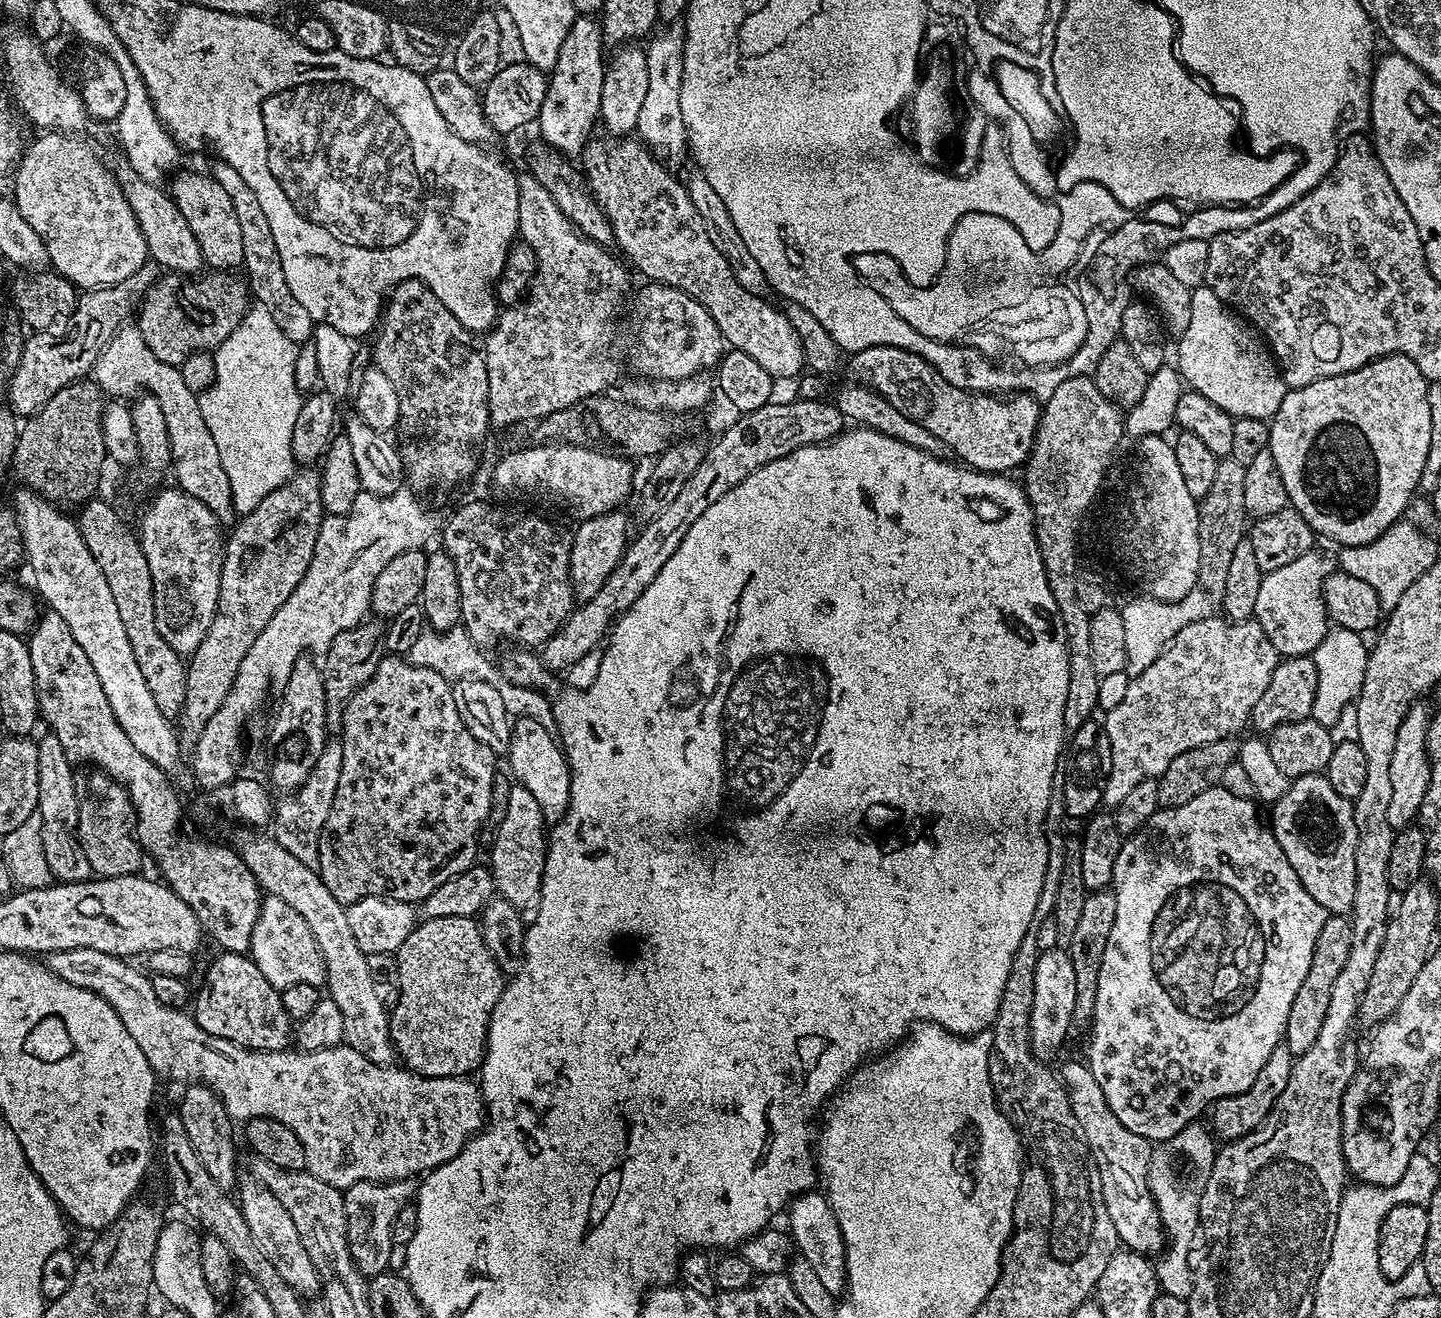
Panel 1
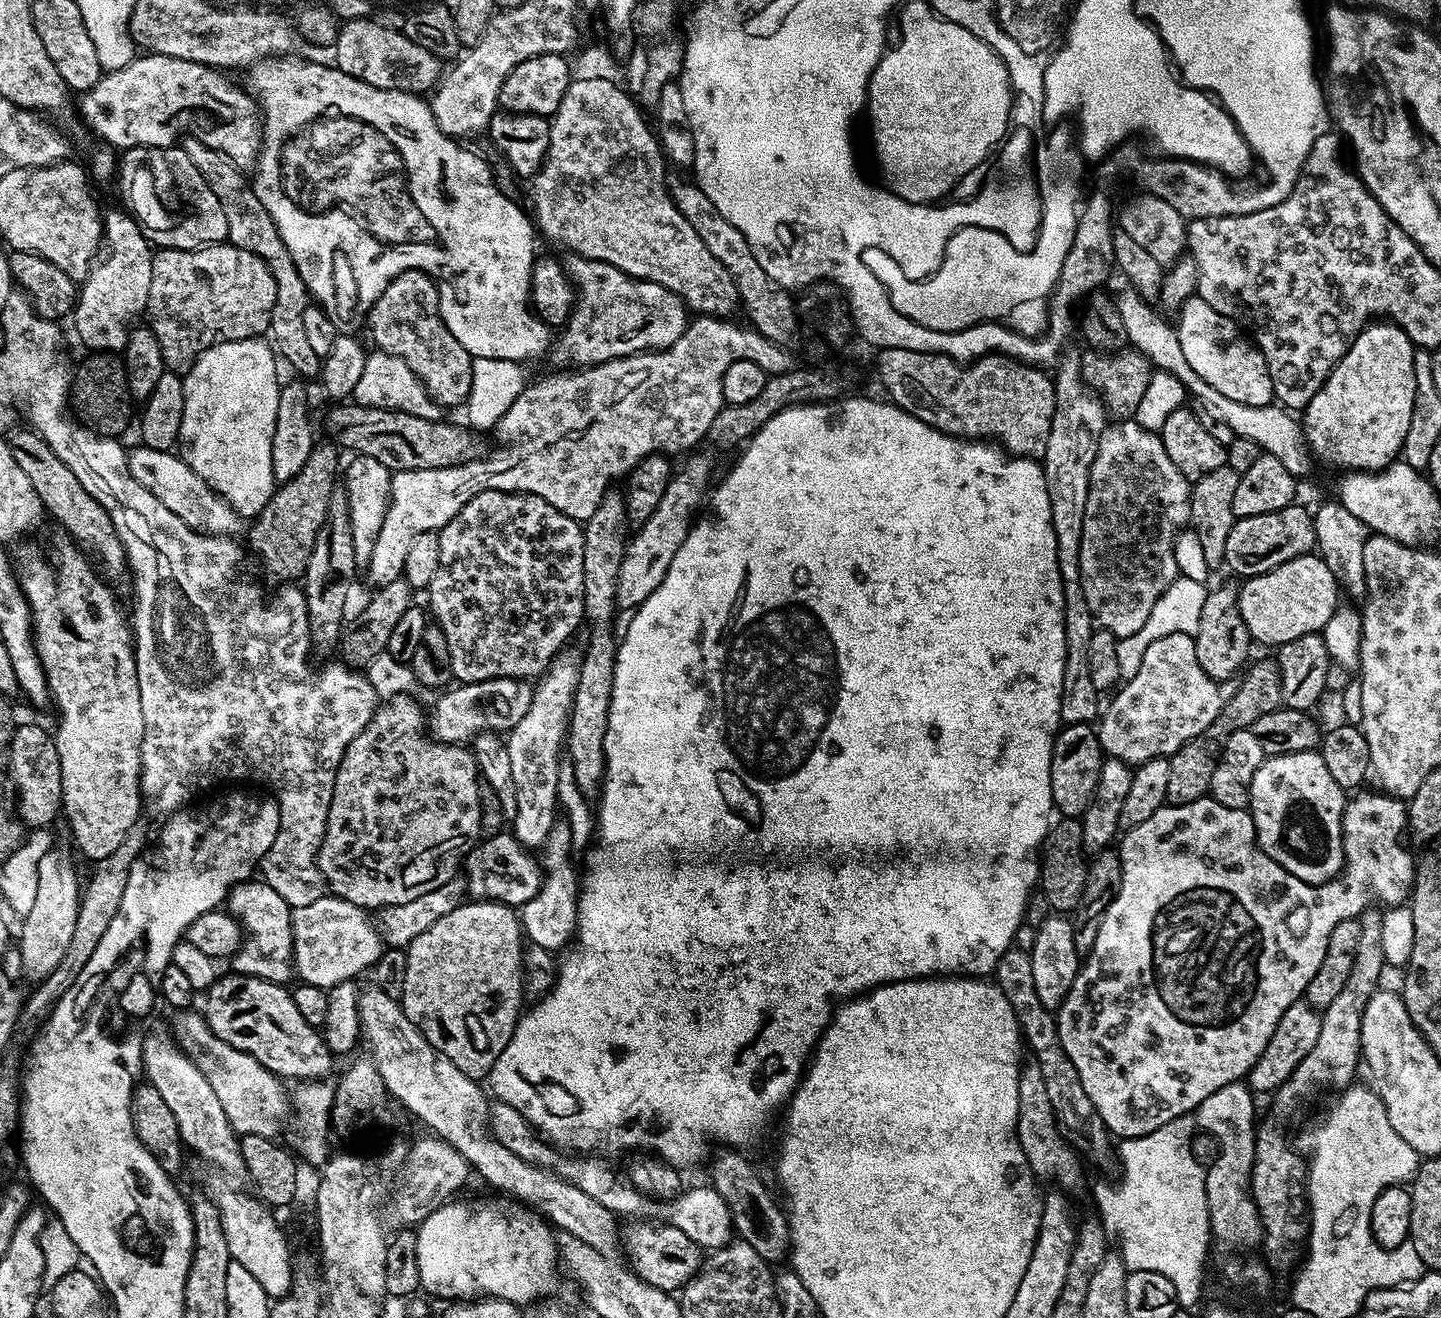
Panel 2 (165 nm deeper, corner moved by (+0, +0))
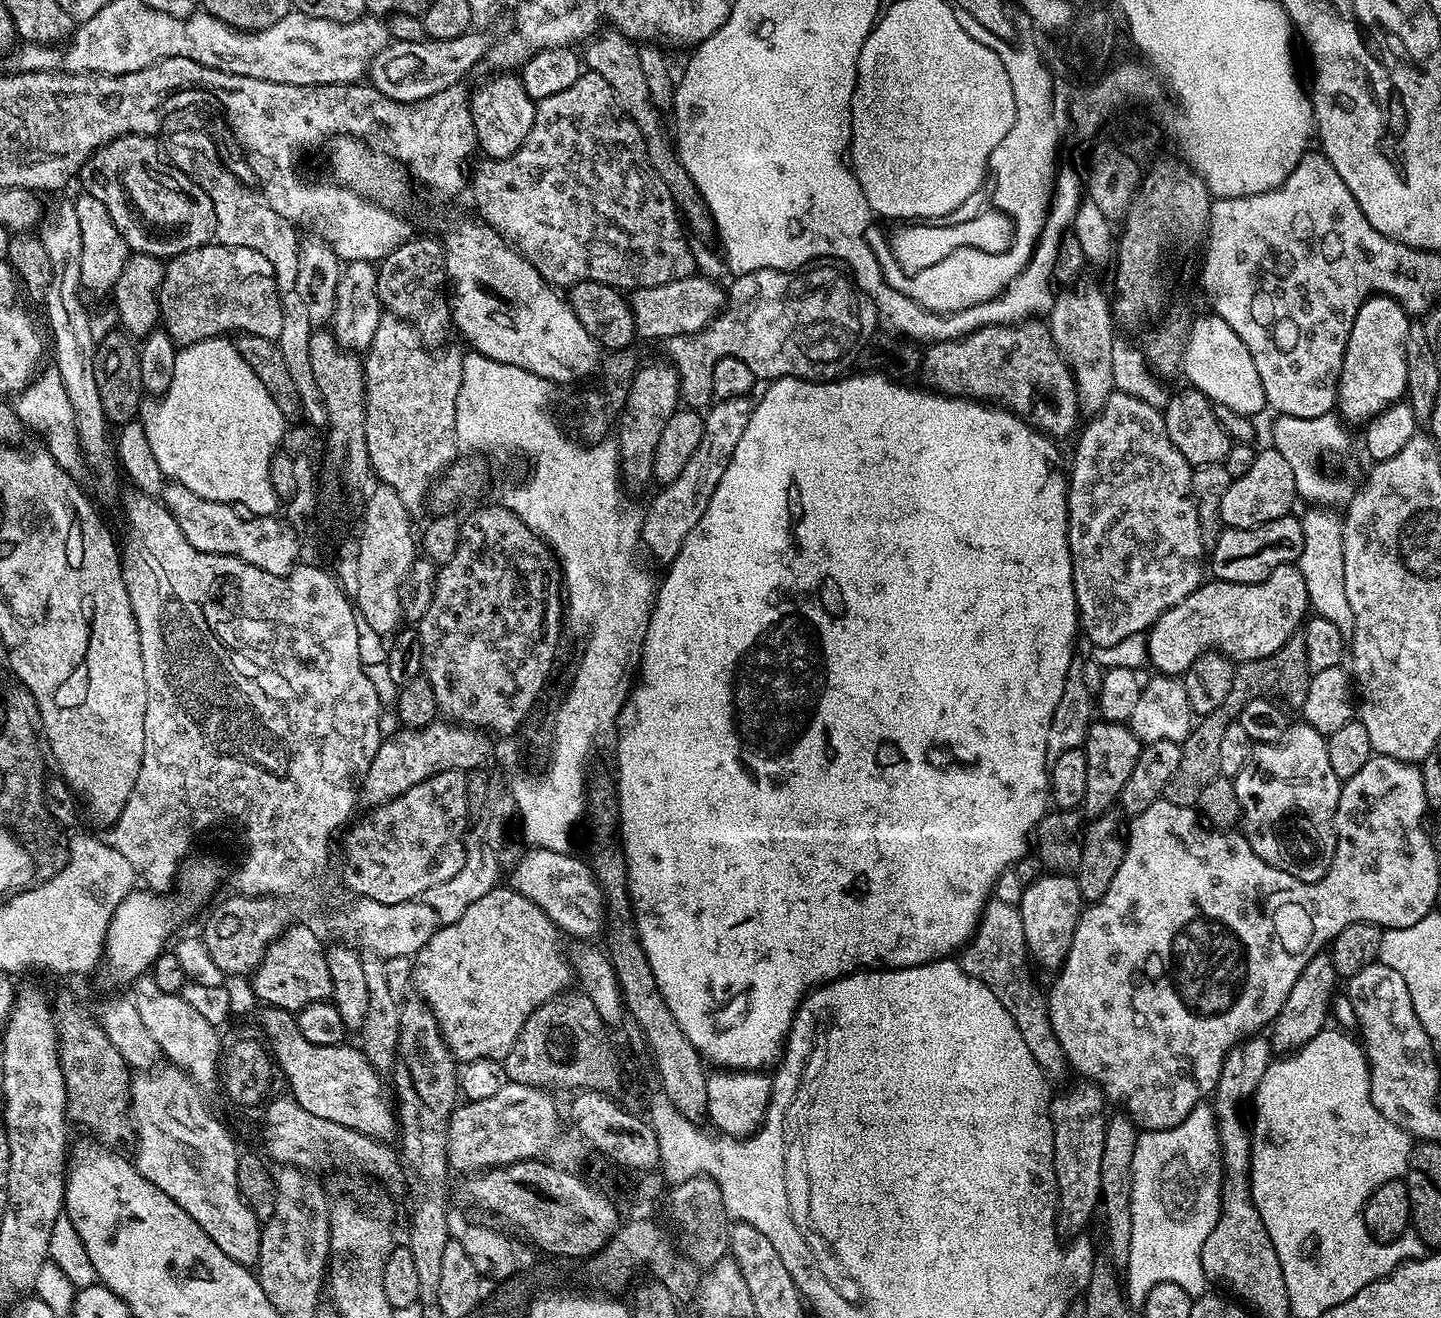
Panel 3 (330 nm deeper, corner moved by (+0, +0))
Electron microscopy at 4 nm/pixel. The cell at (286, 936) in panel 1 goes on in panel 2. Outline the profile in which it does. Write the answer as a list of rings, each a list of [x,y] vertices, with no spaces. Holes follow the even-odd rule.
[[[325,894],[318,902],[310,902],[310,906],[298,906],[292,909],[292,933],[294,934],[294,950],[292,963],[294,972],[303,983],[318,986],[322,989],[333,988],[347,980],[356,980],[359,972],[367,973],[385,950],[383,935],[375,923],[368,921],[369,913],[363,908],[354,906],[342,898]]]

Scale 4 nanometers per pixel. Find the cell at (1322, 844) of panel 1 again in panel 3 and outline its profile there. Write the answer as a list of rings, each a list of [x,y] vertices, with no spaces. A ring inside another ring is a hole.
[[[1305,722],[1293,723],[1283,737],[1273,744],[1256,744],[1252,753],[1246,758],[1246,766],[1242,766],[1242,770],[1238,770],[1238,774],[1234,777],[1236,785],[1236,793],[1238,794],[1238,802],[1240,803],[1240,811],[1242,813],[1242,832],[1248,837],[1248,844],[1254,850],[1254,854],[1258,854],[1258,858],[1262,858],[1270,866],[1274,866],[1278,870],[1282,870],[1286,874],[1290,874],[1294,878],[1298,878],[1302,882],[1318,882],[1328,872],[1328,867],[1332,864],[1332,859],[1336,853],[1336,807],[1338,806],[1338,798],[1340,797],[1340,785],[1342,781],[1336,777],[1333,768],[1330,766],[1330,754],[1328,753],[1328,741],[1318,730],[1312,729]]]

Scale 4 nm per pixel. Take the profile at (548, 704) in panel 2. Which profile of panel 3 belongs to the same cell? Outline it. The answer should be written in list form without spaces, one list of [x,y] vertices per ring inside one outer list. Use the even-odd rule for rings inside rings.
[[[739,396],[729,400],[716,400],[703,413],[704,433],[702,442],[698,442],[698,450],[690,454],[682,474],[674,478],[674,482],[663,485],[660,493],[652,500],[652,505],[644,512],[644,525],[640,531],[643,547],[664,566],[672,563],[678,554],[682,542],[686,542],[686,534],[698,526],[698,518],[708,508],[710,498],[722,478],[726,474],[726,466],[734,454],[734,446],[742,439],[742,430],[746,430],[746,422],[750,422],[753,401],[748,396]]]

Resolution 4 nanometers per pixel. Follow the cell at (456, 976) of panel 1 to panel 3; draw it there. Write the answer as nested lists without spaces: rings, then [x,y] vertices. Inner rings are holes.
[[[511,886],[492,888],[490,894],[482,894],[458,922],[437,927],[430,942],[414,957],[412,983],[419,999],[435,1014],[448,1049],[457,1061],[503,1061],[511,1053],[531,1012],[563,993],[568,983],[573,983],[574,968],[568,960],[564,961],[559,938],[556,923],[537,904],[530,902],[530,898]]]

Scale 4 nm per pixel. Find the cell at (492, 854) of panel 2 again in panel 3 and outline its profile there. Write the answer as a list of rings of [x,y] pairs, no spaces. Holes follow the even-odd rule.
[[[529,847],[519,862],[511,865],[511,887],[534,902],[551,920],[561,933],[569,932],[582,942],[605,931],[604,891],[594,878],[591,863],[571,856],[571,851],[559,852],[553,848]]]

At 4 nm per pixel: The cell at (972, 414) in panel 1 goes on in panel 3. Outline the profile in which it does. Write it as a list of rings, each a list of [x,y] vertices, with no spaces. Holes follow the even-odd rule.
[[[1040,318],[1022,320],[1019,324],[986,326],[977,332],[959,336],[956,340],[935,341],[923,349],[923,374],[929,389],[942,392],[945,396],[963,396],[977,402],[998,402],[999,407],[1025,417],[1030,427],[1053,438],[1071,437],[1077,431],[1076,419],[1082,416],[1072,371],[1056,349],[1047,323]]]

